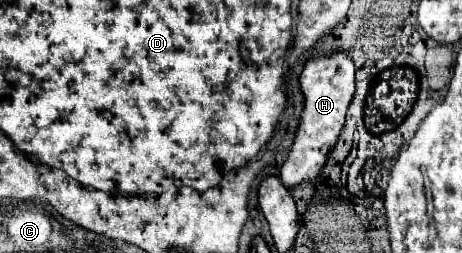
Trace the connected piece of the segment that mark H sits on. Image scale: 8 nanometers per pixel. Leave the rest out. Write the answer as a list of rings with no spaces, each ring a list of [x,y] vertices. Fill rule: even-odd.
[[[336,50],[328,56],[308,58],[300,74],[300,90],[304,96],[304,108],[300,122],[288,152],[286,162],[280,168],[280,180],[286,188],[292,188],[304,180],[314,180],[324,166],[328,152],[334,148],[338,134],[344,126],[348,104],[354,96],[354,64],[344,50]]]

